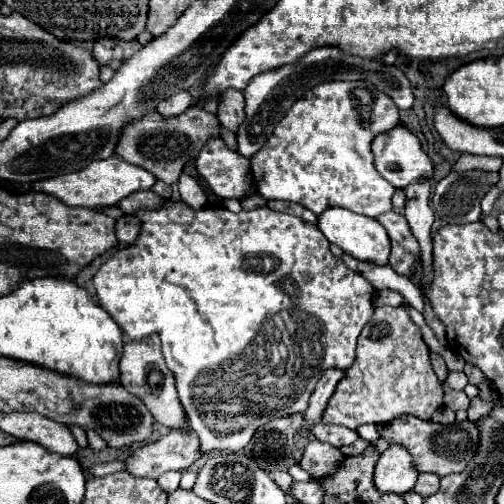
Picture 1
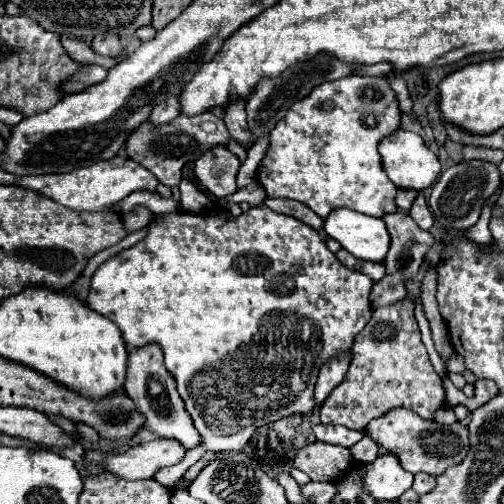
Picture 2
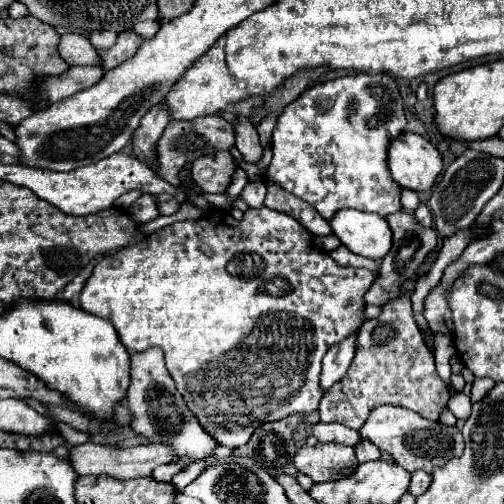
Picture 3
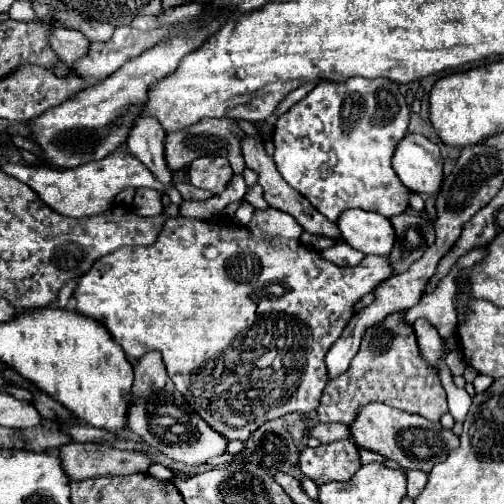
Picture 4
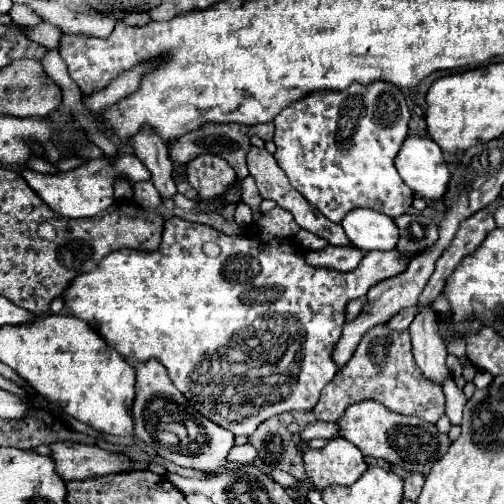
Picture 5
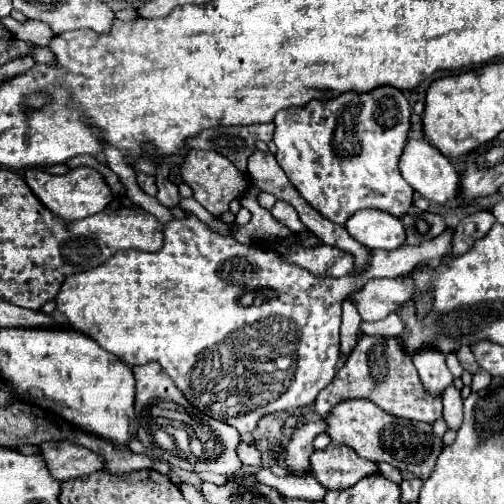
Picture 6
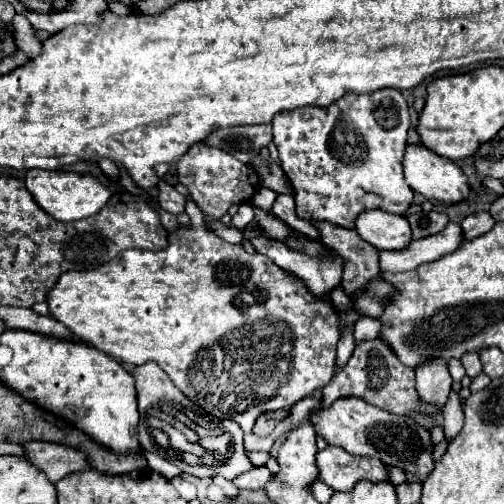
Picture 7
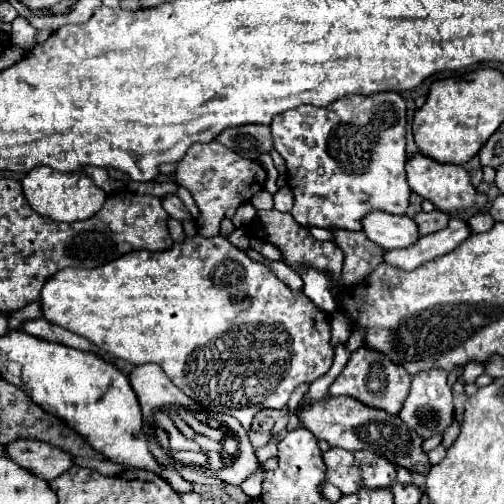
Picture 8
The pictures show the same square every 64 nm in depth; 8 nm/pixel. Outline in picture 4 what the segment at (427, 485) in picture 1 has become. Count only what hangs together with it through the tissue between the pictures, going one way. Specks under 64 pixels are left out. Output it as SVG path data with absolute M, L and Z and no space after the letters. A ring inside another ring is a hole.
M410 470L406 472L406 480L408 480L408 496L414 500L424 490L428 476L420 470Z

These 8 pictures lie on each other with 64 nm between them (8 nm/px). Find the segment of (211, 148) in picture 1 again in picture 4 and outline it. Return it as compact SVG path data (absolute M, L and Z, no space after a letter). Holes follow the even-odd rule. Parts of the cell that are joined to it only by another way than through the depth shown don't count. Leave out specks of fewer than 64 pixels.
M206 156L194 160L188 168L188 174L190 174L190 182L196 188L210 190L212 194L220 194L234 176L228 160L224 160L222 156L216 158Z

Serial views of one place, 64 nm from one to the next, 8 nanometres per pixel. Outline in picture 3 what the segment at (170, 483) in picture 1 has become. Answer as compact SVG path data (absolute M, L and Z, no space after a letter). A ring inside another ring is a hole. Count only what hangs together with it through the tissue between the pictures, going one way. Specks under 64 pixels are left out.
M264 206L258 210L250 208L242 220L234 220L228 212L214 212L214 214L198 218L198 220L174 222L174 224L154 232L144 242L137 242L134 245L120 248L116 254L104 256L104 260L94 266L92 276L86 280L86 284L80 292L80 306L88 314L110 320L118 332L122 346L130 354L144 352L152 346L162 348L164 356L166 356L166 368L168 368L172 380L176 382L176 390L180 390L188 408L196 414L200 424L204 424L206 432L212 432L212 436L216 436L216 440L220 440L220 446L240 448L250 440L252 432L258 426L262 426L264 422L274 422L274 420L286 418L290 414L310 414L310 412L318 410L318 404L322 398L322 390L320 390L322 356L328 352L328 348L332 344L344 340L346 336L350 336L352 332L356 332L362 326L362 320L364 320L364 300L362 298L376 278L378 278L378 274L374 274L368 268L338 266L322 248L312 244L310 232L302 224L298 224L298 220L294 220L292 216L288 216L284 212L276 212L276 210L270 210ZM178 460L178 462L172 462L172 464L160 464L152 470L152 478L158 480L158 482L170 482L172 476L180 470L184 470L188 466L188 460Z

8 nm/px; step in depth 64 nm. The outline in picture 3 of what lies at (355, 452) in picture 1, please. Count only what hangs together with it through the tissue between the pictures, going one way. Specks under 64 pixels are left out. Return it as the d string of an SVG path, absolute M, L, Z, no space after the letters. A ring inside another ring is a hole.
M360 440L354 448L356 448L356 456L358 456L358 462L360 464L362 462L370 462L370 460L378 460L382 456L376 446L368 444L368 440Z

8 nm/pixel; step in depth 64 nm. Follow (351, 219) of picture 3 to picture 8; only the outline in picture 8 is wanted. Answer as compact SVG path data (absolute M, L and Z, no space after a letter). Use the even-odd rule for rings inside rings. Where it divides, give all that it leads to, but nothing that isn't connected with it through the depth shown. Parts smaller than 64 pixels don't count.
M370 212L364 218L364 232L384 250L408 248L420 238L418 226L412 218L394 216L386 212Z

